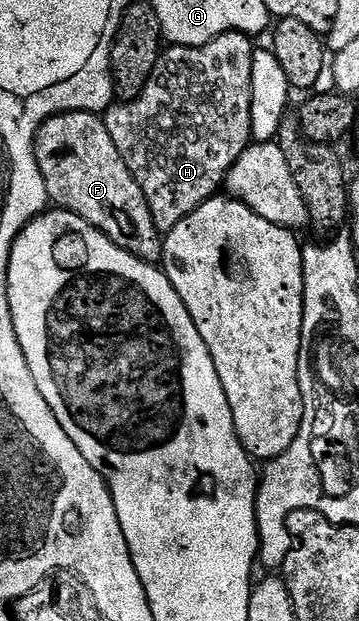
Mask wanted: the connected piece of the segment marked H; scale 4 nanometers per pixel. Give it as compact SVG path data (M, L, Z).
M229 31L220 37L216 37L211 43L203 47L167 46L159 55L156 69L148 77L142 92L129 102L115 102L105 112L104 118L108 133L112 133L112 141L116 141L116 149L120 149L120 157L124 161L124 165L128 165L132 177L136 177L136 181L140 185L140 189L148 203L152 221L159 233L165 233L172 230L176 225L180 225L180 221L184 221L184 217L192 214L201 203L219 194L223 190L226 174L232 169L235 161L244 154L246 148L251 146L252 57L256 47L255 44L250 43L253 43L251 36L243 35L240 31Z

